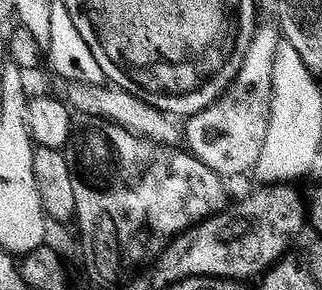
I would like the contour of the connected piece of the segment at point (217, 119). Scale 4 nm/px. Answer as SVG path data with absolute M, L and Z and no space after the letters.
M261 20L242 59L242 67L224 94L214 104L207 105L183 122L182 137L187 152L200 160L205 169L213 169L225 179L256 168L262 143L266 143L266 127L270 127L272 60L281 39L282 34L275 20Z

